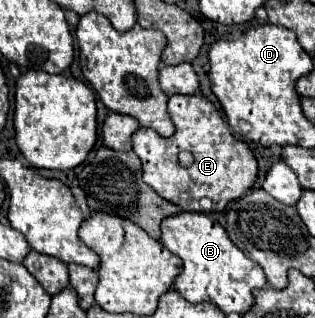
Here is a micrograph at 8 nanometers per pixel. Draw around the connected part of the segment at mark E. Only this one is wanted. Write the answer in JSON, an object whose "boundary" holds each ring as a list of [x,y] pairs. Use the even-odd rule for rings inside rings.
{"boundary":[[[173,95],[169,115],[175,123],[173,137],[165,139],[147,129],[133,135],[133,151],[143,163],[143,181],[181,211],[225,211],[229,201],[243,197],[257,181],[257,159],[249,145],[233,137],[227,121],[205,97]]]}

